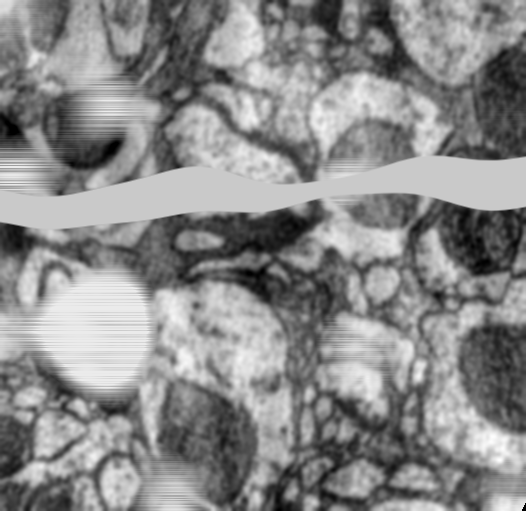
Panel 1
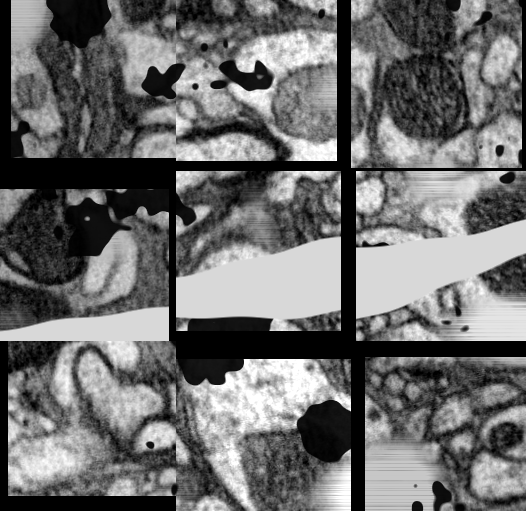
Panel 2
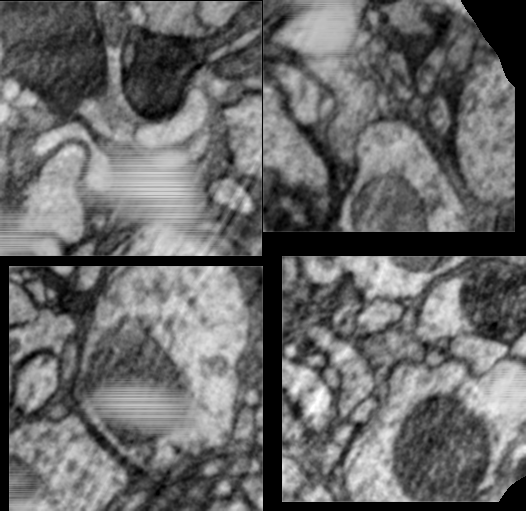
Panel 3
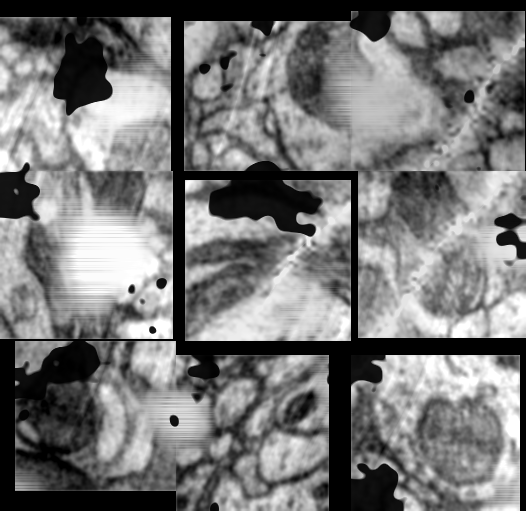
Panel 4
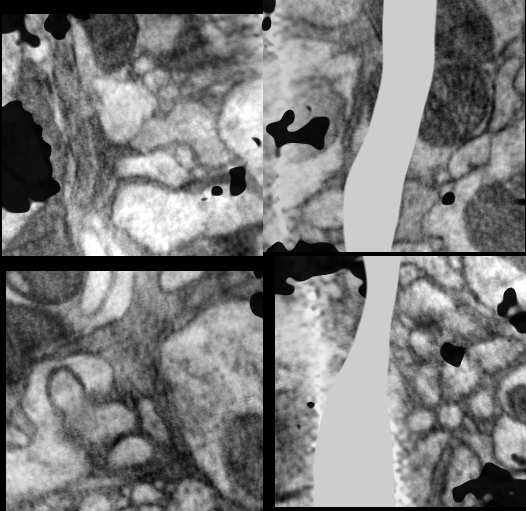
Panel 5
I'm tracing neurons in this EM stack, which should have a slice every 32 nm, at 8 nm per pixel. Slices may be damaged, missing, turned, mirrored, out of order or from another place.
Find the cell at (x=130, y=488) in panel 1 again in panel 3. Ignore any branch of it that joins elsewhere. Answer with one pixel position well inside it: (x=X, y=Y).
(x=34, y=382)

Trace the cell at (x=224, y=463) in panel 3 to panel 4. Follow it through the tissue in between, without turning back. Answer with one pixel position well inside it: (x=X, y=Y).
(x=188, y=456)

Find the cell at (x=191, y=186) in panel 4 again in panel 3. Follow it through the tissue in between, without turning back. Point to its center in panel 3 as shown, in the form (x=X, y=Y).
(x=305, y=95)

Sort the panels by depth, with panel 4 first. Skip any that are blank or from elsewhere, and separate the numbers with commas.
4, 5, 2, 1, 3

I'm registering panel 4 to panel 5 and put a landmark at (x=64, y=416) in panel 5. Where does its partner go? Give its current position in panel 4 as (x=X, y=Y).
(x=405, y=55)

